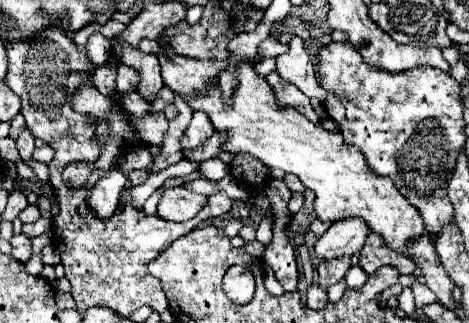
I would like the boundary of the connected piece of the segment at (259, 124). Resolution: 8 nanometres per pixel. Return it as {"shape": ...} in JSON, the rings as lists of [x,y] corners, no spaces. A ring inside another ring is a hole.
{"shape":[[[165,47],[165,51],[171,55],[169,61],[165,57],[159,57],[161,75],[163,75],[165,85],[171,87],[173,93],[183,95],[189,101],[191,109],[207,113],[207,117],[215,125],[215,131],[229,133],[229,139],[223,145],[225,151],[229,151],[229,153],[249,153],[255,159],[259,159],[263,165],[267,165],[269,169],[281,169],[285,173],[297,175],[303,181],[303,185],[307,189],[315,191],[315,195],[317,195],[315,197],[315,213],[317,213],[319,221],[337,223],[337,221],[343,221],[343,219],[359,217],[369,225],[371,231],[375,231],[383,237],[387,249],[391,249],[391,251],[395,251],[395,253],[399,253],[407,259],[415,259],[411,255],[411,243],[417,241],[423,235],[423,221],[419,221],[419,213],[415,213],[415,207],[395,189],[395,185],[391,185],[391,181],[387,181],[387,177],[375,177],[375,173],[371,173],[371,169],[367,169],[365,157],[363,157],[363,153],[359,153],[359,149],[355,149],[353,145],[343,145],[343,137],[339,137],[339,131],[327,131],[321,125],[311,123],[307,117],[299,115],[295,109],[279,107],[275,103],[271,87],[267,85],[267,81],[263,77],[259,77],[253,71],[251,63],[241,63],[241,67],[239,67],[239,87],[235,89],[233,105],[225,107],[221,103],[221,91],[217,89],[219,71],[227,65],[225,61],[191,59],[191,57],[175,55],[173,49],[169,49],[169,47]],[[213,79],[215,79],[215,87],[211,91],[205,91],[205,85]],[[197,93],[207,93],[207,97],[197,99],[195,97]]]}

